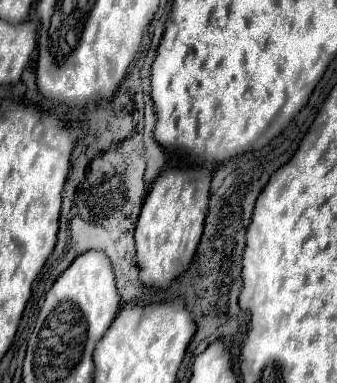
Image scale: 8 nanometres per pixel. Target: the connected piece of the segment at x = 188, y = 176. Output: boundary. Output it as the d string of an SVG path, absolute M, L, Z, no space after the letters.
M166 167L152 185L136 225L136 259L140 281L158 289L172 285L192 263L202 237L210 197L210 171Z

